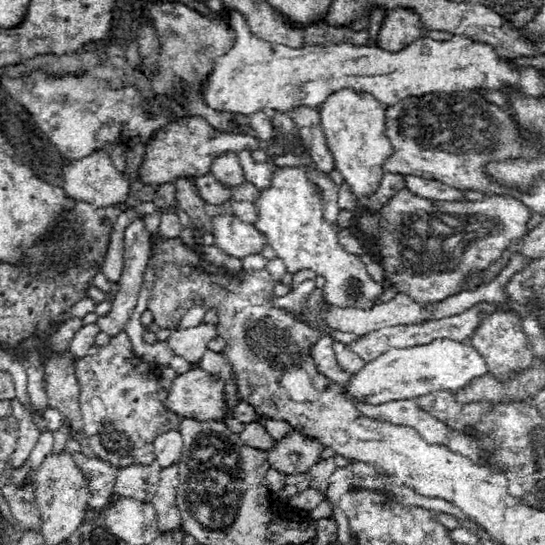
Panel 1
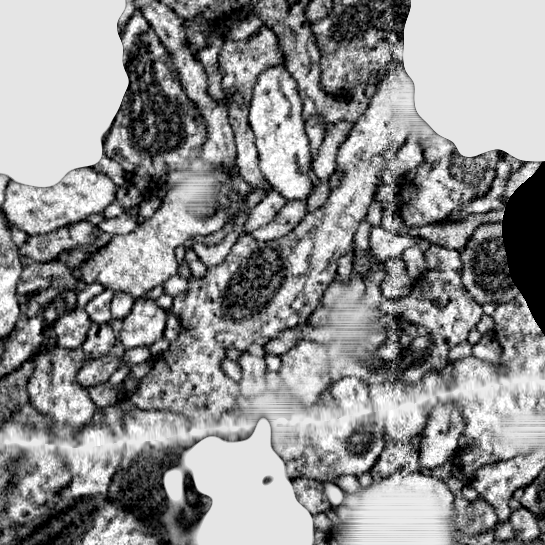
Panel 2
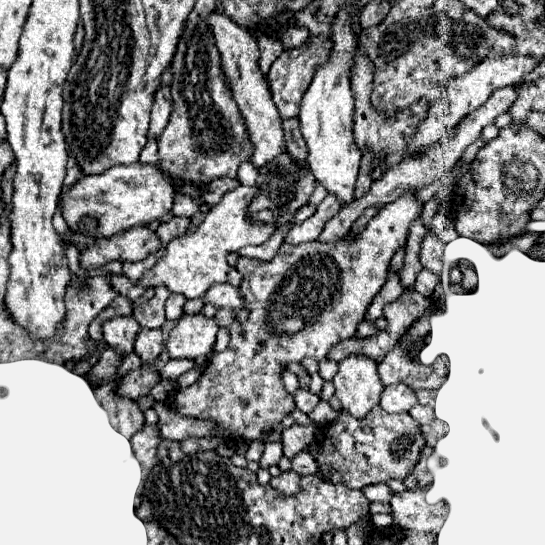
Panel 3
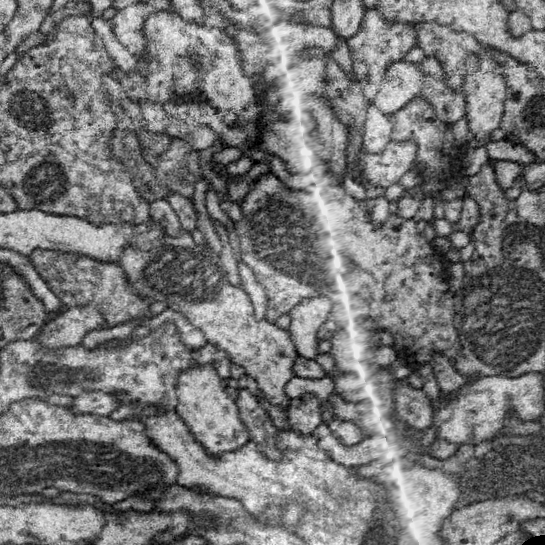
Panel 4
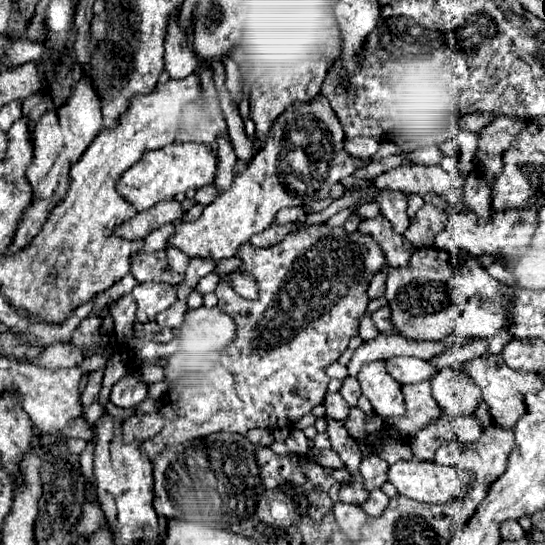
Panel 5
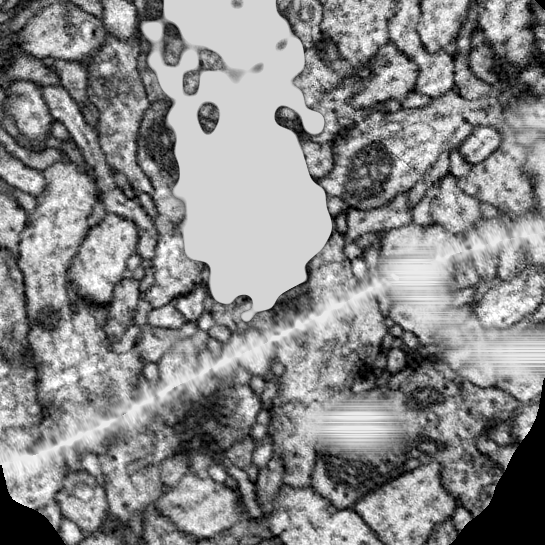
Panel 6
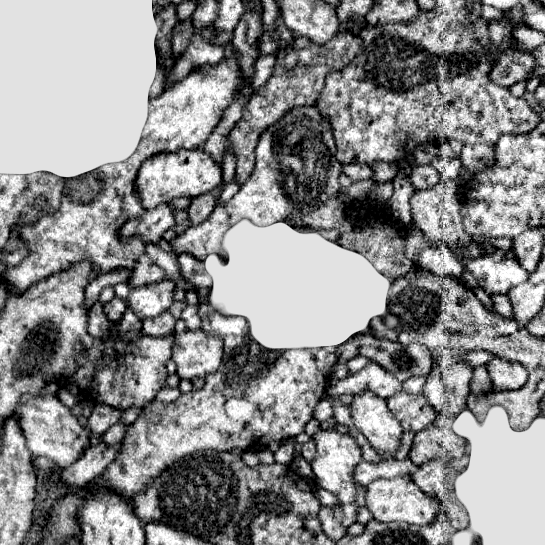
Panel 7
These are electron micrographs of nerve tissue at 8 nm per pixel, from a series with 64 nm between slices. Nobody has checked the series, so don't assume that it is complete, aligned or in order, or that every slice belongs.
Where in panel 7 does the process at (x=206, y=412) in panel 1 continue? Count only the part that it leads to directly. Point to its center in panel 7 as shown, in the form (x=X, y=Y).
(x=383, y=431)

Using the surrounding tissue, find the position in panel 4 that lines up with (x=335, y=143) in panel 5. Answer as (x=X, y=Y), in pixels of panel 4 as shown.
(x=158, y=239)

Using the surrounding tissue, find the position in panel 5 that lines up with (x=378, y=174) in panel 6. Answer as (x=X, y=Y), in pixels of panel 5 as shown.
(x=429, y=303)

